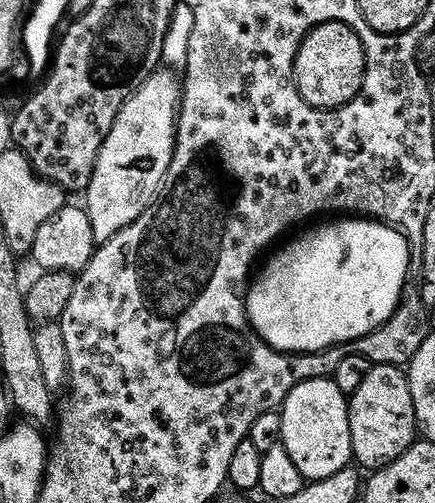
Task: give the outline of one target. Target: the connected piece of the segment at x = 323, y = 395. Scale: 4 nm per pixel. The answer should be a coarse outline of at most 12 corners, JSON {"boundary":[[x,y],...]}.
{"boundary":[[299,380],[278,411],[304,481],[352,463],[347,396]]}

